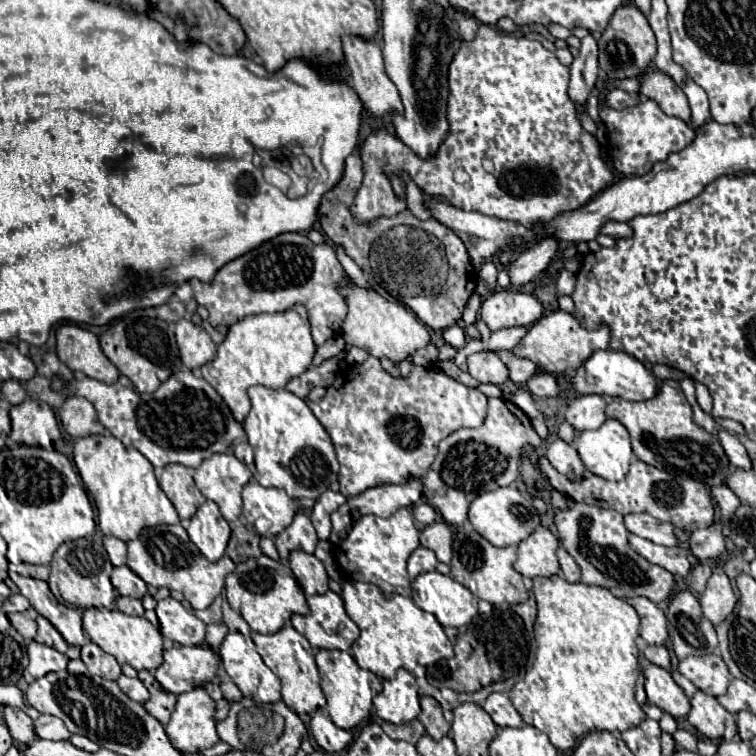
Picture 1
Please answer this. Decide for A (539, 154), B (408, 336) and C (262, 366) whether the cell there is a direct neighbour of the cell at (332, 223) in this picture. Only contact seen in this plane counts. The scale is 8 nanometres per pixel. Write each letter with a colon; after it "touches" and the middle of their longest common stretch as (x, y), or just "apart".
A: touches (357, 193)
B: touches (412, 311)
C: apart

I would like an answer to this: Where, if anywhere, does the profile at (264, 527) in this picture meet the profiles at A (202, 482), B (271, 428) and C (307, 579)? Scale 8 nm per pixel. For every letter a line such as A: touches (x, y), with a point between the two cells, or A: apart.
A: touches (241, 498)
B: touches (277, 488)
C: apart

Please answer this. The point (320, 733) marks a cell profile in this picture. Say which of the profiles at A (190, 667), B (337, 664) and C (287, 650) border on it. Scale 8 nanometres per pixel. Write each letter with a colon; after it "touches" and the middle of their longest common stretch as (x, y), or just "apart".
A: apart
B: touches (336, 724)
C: touches (312, 715)

